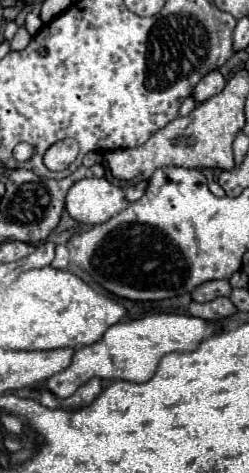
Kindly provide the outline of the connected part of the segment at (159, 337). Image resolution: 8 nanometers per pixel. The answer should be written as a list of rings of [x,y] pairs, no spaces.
[[[164,313],[150,315],[150,317],[144,317],[138,321],[116,323],[104,333],[102,341],[76,349],[70,365],[64,371],[52,375],[44,383],[44,389],[54,393],[58,399],[66,399],[66,397],[74,395],[74,391],[78,387],[82,387],[82,383],[90,381],[92,377],[144,383],[154,375],[160,359],[166,353],[194,351],[204,337],[210,337],[216,331],[218,331],[218,327],[212,325],[210,321],[204,321],[198,317],[186,317],[186,315],[164,315]]]

